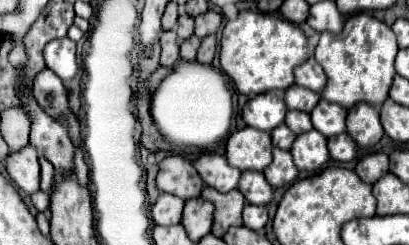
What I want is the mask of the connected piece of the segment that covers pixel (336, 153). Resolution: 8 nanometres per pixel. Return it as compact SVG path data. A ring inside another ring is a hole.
M343 132L339 136L329 138L329 152L331 152L331 158L337 162L351 162L357 156L357 146L351 140L351 136Z

